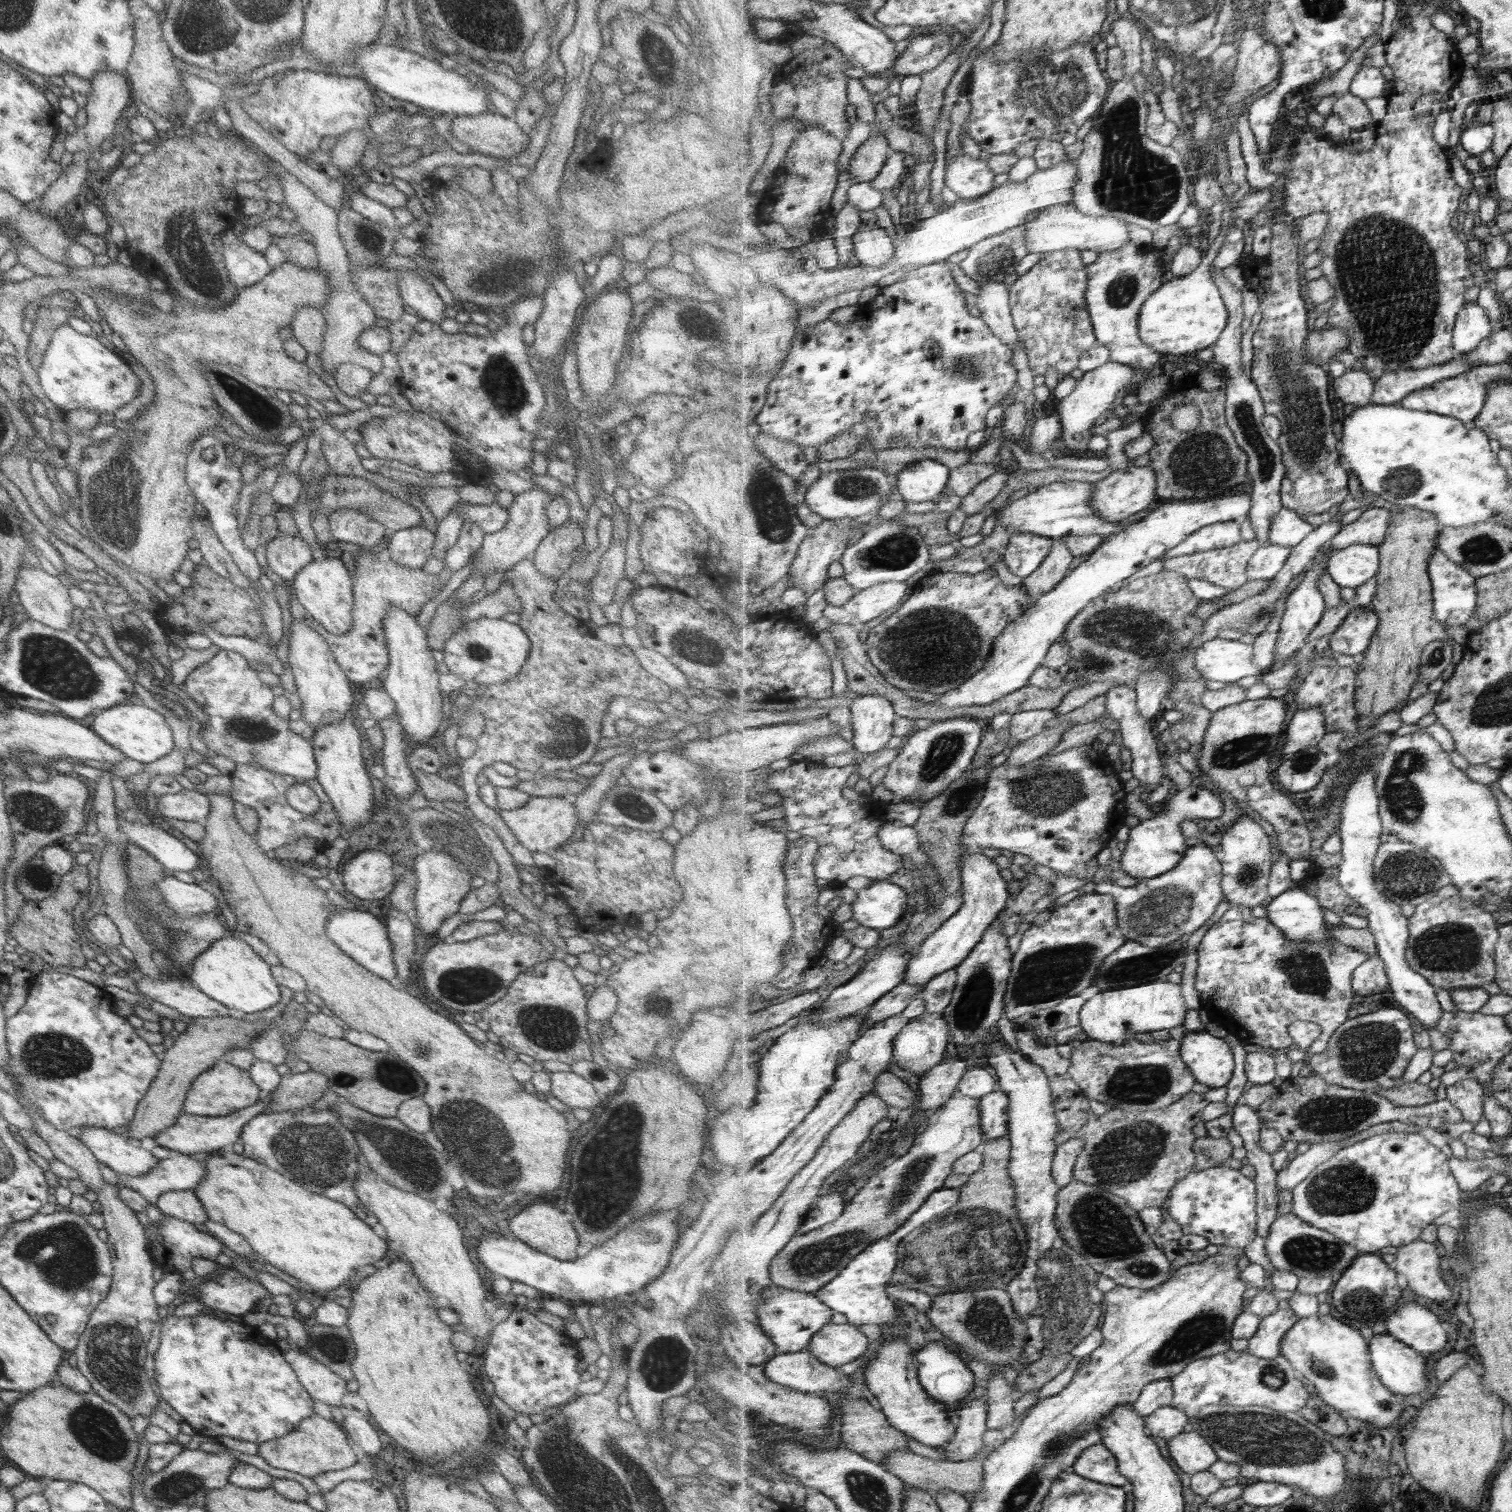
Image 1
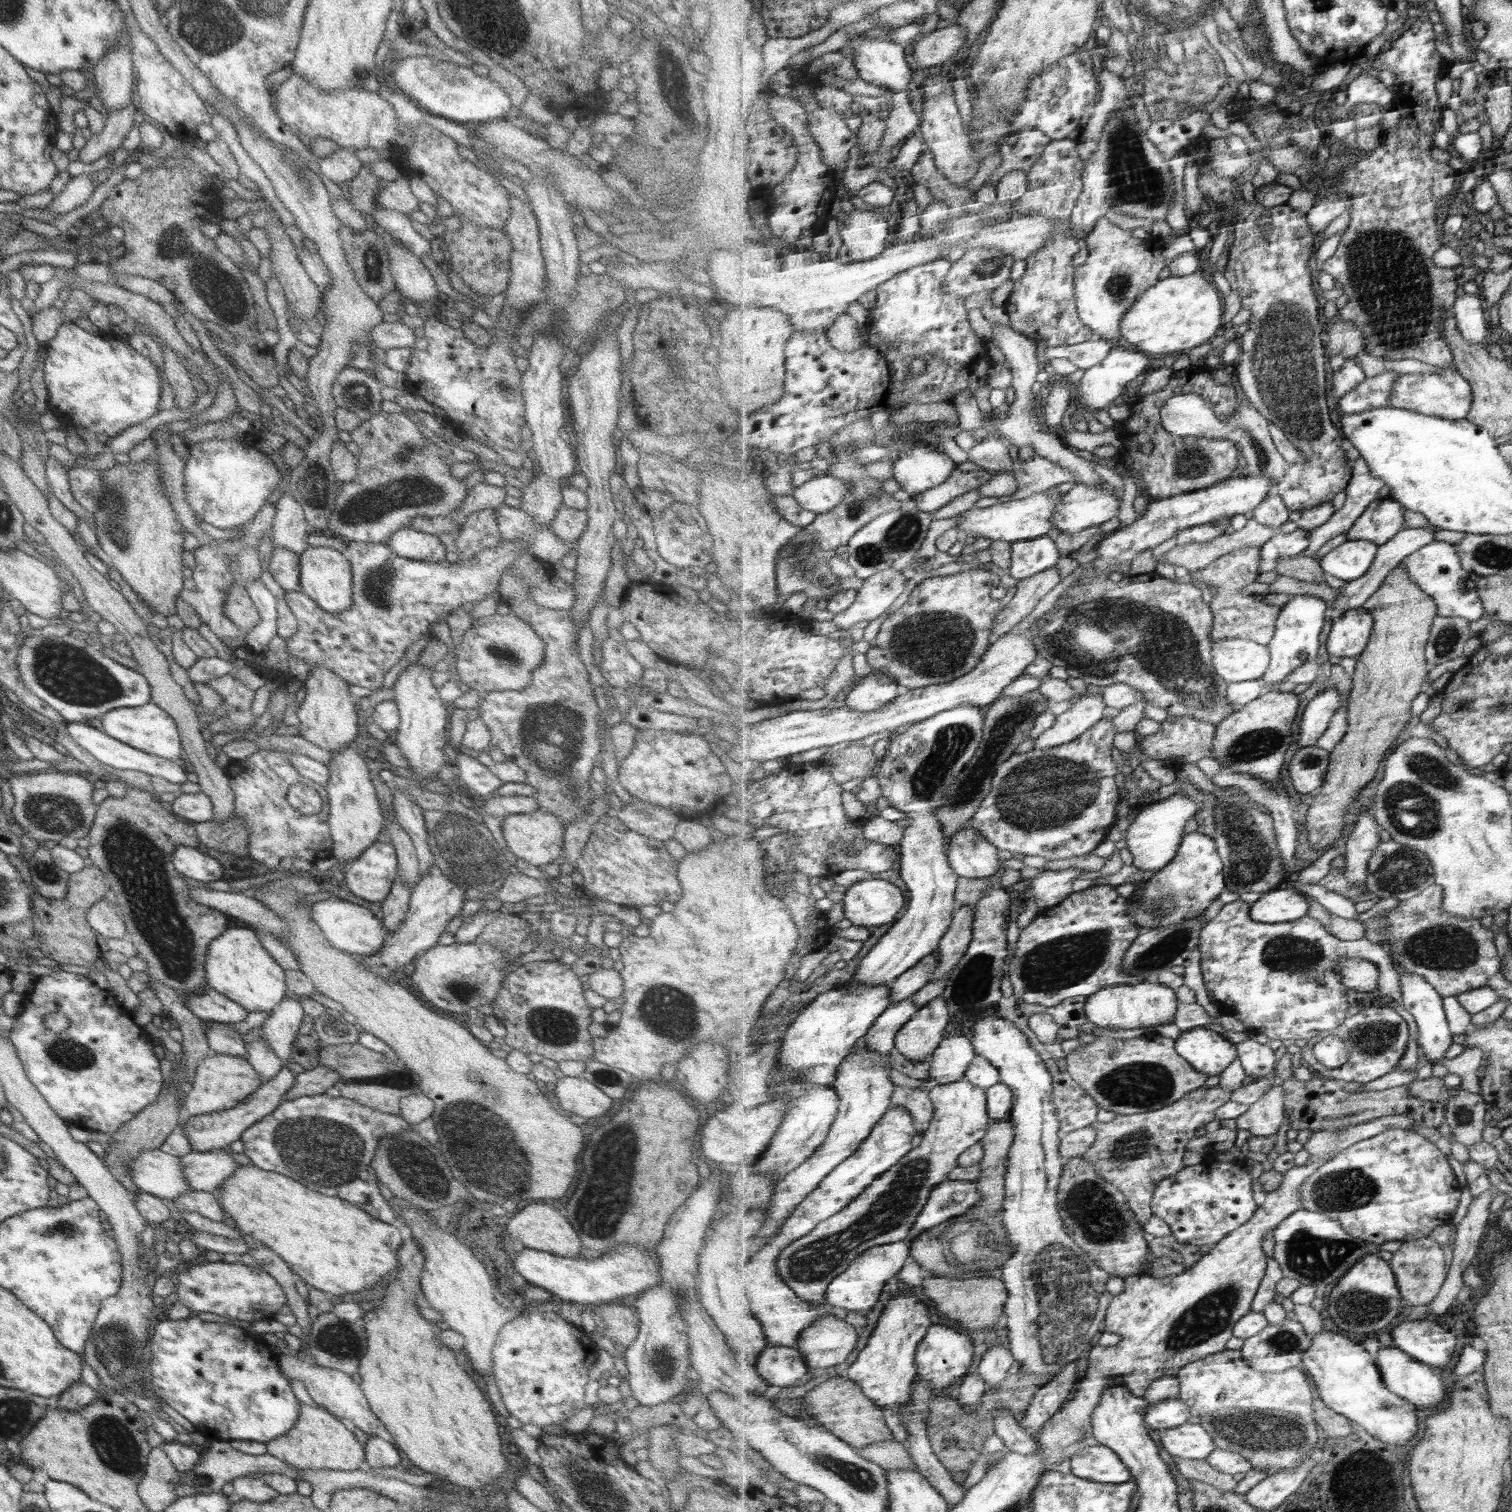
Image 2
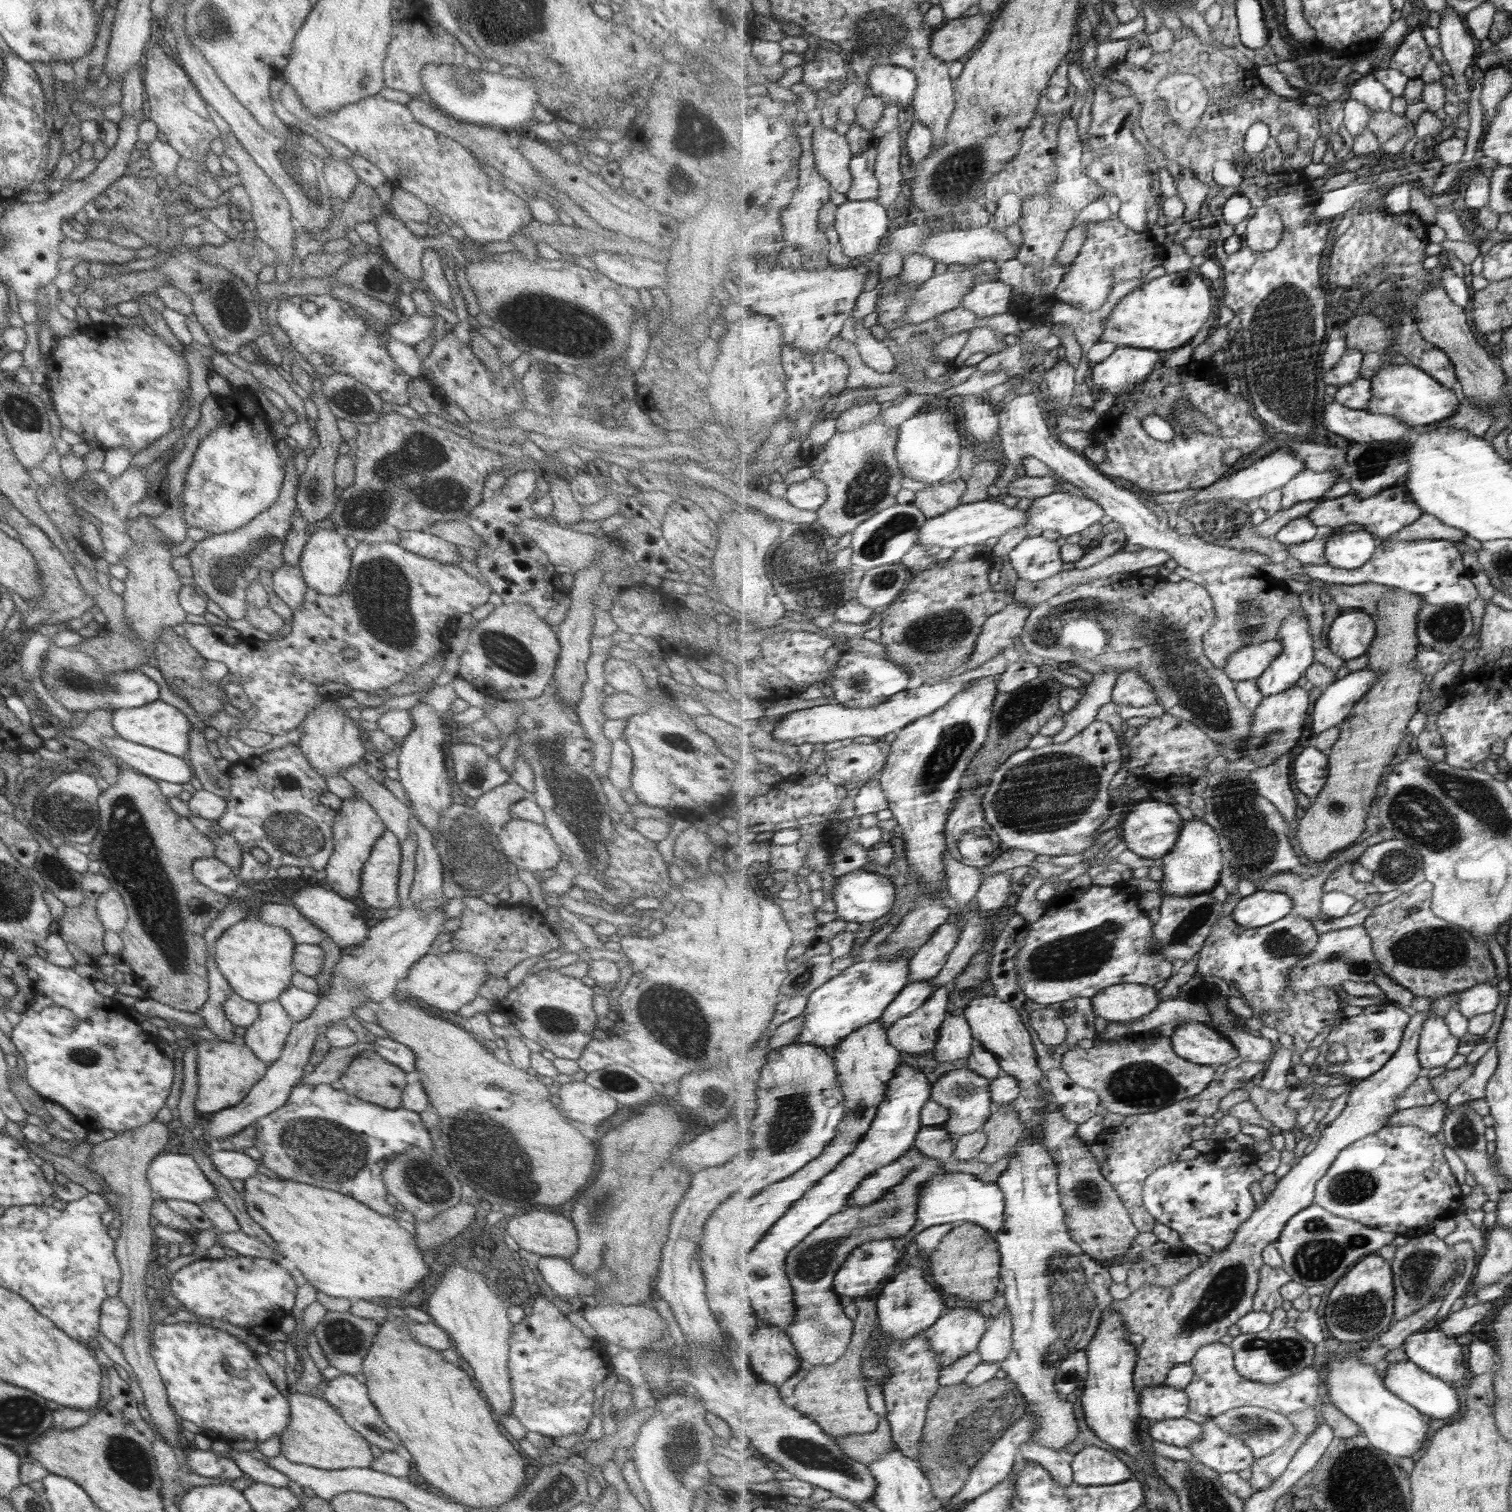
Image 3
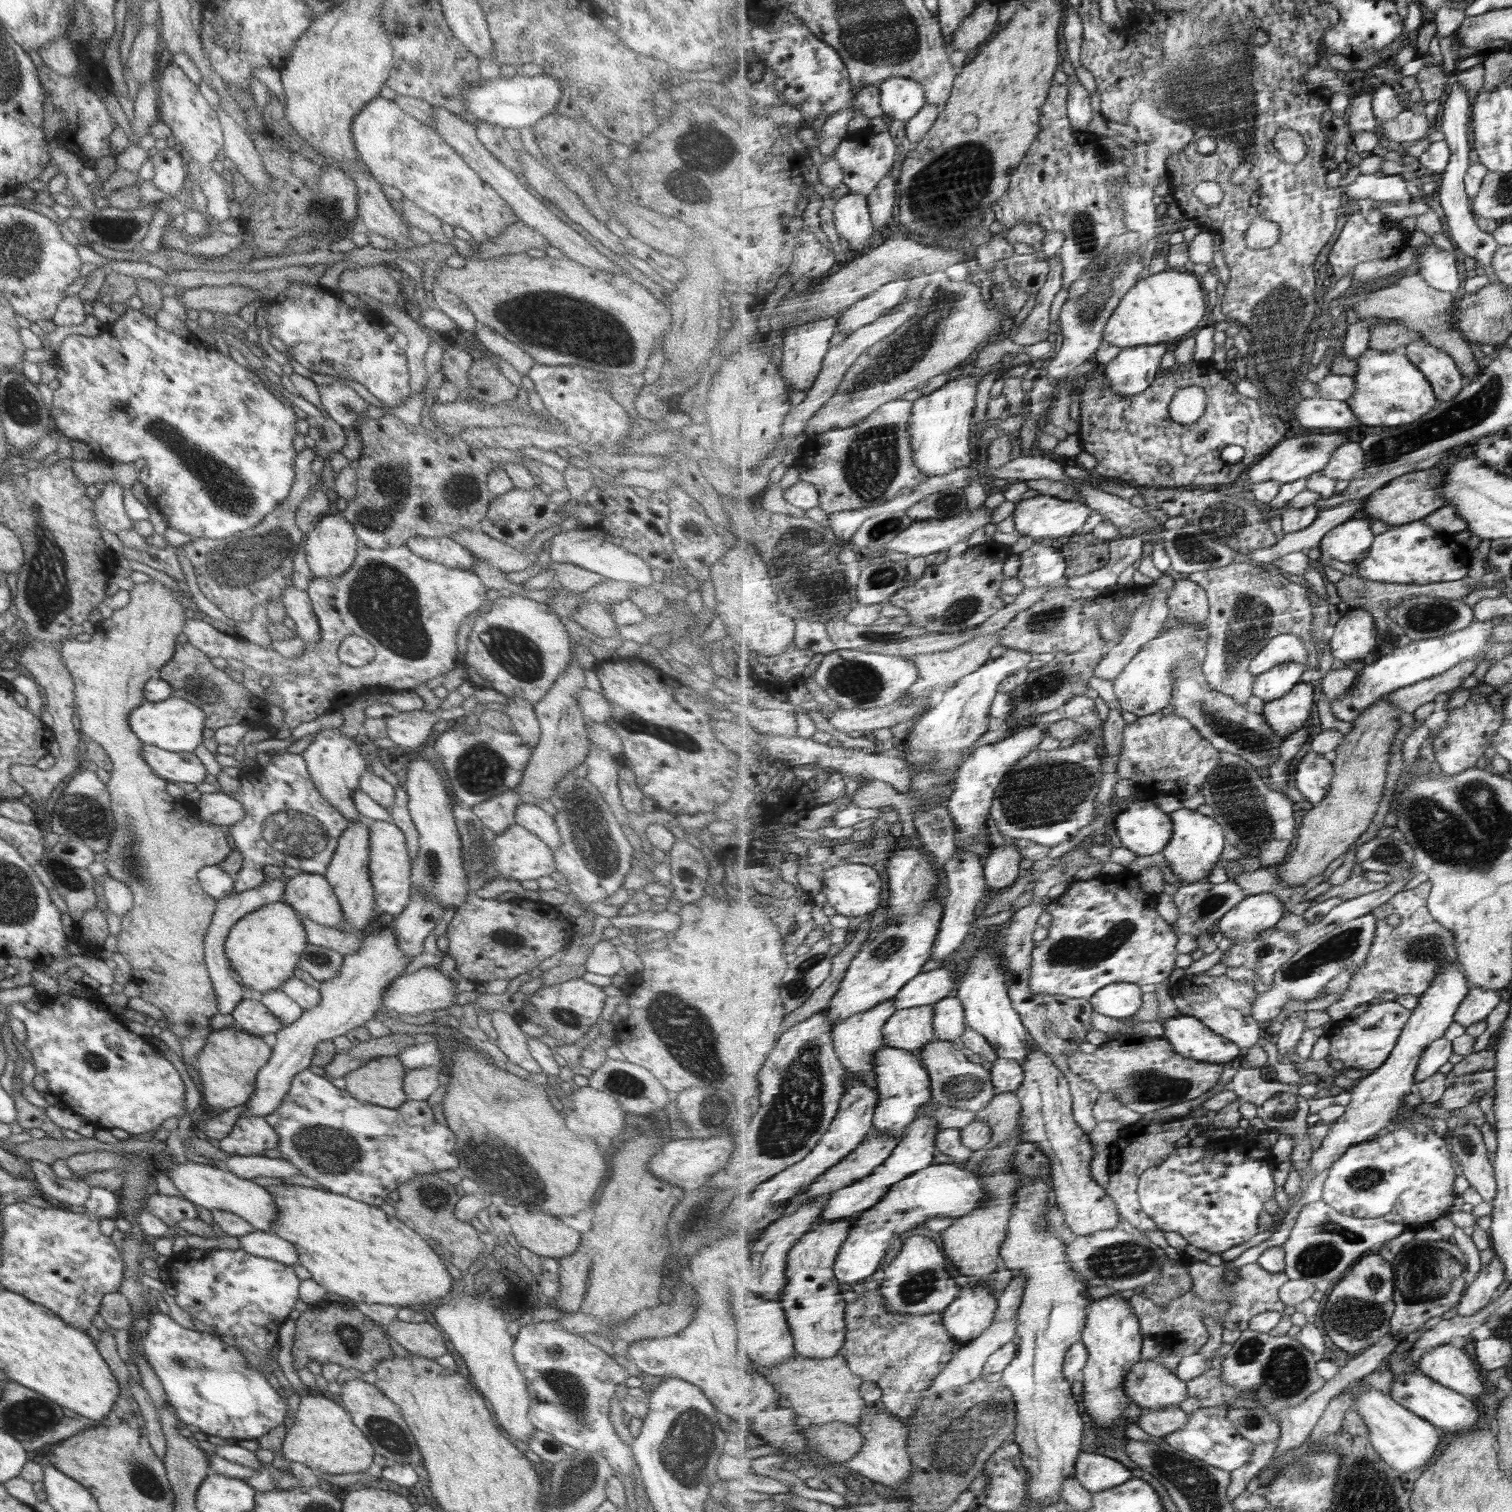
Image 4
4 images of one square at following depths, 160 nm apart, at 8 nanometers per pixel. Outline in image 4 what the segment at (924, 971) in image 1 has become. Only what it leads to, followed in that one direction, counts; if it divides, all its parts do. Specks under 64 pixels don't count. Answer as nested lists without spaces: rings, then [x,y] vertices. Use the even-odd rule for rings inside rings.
[[[1033,725],[1031,728],[1014,732],[1012,735],[1005,736],[1004,739],[988,745],[977,747],[961,764],[954,780],[954,791],[949,796],[946,803],[950,810],[955,824],[959,827],[956,836],[956,845],[975,853],[978,857],[987,858],[994,846],[989,840],[989,830],[987,830],[987,819],[990,818],[990,812],[994,803],[995,791],[998,786],[1006,779],[1007,772],[1011,771],[1023,758],[1030,752],[1039,748],[1043,742],[1042,738],[1048,735],[1042,725]]]

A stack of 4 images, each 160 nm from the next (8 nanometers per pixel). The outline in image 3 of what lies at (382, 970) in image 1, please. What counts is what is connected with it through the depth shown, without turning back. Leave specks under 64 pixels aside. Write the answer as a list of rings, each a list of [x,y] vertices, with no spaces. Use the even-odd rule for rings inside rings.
[[[323,885],[305,886],[297,890],[290,899],[293,903],[292,908],[331,938],[338,947],[362,943],[367,934],[369,927],[363,922],[361,918],[363,914],[359,912],[357,906]]]

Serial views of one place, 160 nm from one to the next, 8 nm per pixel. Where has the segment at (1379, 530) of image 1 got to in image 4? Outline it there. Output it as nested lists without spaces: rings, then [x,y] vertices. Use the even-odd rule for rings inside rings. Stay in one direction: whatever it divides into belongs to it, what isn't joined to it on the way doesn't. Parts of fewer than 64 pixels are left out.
[[[1435,464],[1430,469],[1411,471],[1403,476],[1394,478],[1388,485],[1376,490],[1364,504],[1359,515],[1377,518],[1392,527],[1409,524],[1413,521],[1424,520],[1426,516],[1448,504],[1442,493],[1444,480],[1448,475],[1445,464]]]

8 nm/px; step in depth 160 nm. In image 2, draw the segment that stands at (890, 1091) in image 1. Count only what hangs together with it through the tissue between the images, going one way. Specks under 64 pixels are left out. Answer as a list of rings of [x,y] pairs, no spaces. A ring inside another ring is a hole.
[[[897,1085],[892,1099],[892,1107],[895,1106],[907,1109],[914,1117],[914,1124],[919,1130],[925,1132],[931,1127],[935,1106],[929,1091]]]

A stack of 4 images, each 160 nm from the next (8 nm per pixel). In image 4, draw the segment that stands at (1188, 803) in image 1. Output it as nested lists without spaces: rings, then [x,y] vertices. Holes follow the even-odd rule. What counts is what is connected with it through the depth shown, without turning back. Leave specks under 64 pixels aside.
[[[1148,797],[1136,800],[1115,819],[1115,831],[1122,846],[1137,856],[1163,852],[1174,835],[1174,821]]]

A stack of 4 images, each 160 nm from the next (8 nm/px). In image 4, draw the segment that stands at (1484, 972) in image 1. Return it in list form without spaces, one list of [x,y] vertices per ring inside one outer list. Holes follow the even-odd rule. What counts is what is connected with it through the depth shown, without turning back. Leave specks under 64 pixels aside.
[[[1426,880],[1413,889],[1401,891],[1372,913],[1377,917],[1377,928],[1365,968],[1351,976],[1347,990],[1339,995],[1340,999],[1336,1003],[1326,1009],[1333,1022],[1348,1019],[1357,1005],[1374,1003],[1379,996],[1383,996],[1383,992],[1423,996],[1447,963],[1457,963],[1461,972],[1466,974],[1465,967],[1458,961],[1455,933],[1435,920],[1428,908],[1433,885]],[[1391,914],[1399,916],[1399,925],[1392,927],[1384,922]]]

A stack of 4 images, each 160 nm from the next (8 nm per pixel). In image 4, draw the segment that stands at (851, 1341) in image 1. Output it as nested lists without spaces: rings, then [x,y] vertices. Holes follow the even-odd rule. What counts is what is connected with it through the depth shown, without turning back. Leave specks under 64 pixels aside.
[[[938,1038],[917,1053],[930,1072],[933,1100],[939,1105],[971,1110],[977,1114],[979,1110],[987,1108],[999,1092],[995,1088],[991,1071],[984,1068],[983,1063],[971,1062],[967,1058],[969,1050],[965,1045],[964,1050],[961,1050],[962,1045],[964,1044]],[[856,1216],[827,1220],[815,1226],[791,1248],[786,1268],[787,1284],[780,1301],[795,1339],[798,1354],[812,1359],[830,1359],[840,1354],[846,1343],[845,1298],[837,1289],[839,1279],[834,1273],[836,1258],[851,1236]]]

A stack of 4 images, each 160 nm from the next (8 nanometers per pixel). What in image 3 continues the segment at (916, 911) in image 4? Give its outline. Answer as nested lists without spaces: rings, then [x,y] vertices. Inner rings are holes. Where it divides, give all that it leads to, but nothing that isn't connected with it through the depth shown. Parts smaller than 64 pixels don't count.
[[[878,955],[870,961],[852,964],[807,997],[806,1021],[799,1036],[800,1041],[834,1050],[853,1031],[882,1019],[886,1008],[911,982],[910,974],[910,959],[903,957],[884,959]]]

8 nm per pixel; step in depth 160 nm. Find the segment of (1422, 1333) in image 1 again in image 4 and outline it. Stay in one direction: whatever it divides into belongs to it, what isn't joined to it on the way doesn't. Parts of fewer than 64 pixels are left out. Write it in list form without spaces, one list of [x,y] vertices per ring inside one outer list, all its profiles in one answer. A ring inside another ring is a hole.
[[[1461,1343],[1443,1344],[1426,1352],[1420,1358],[1417,1370],[1466,1397],[1481,1396],[1489,1391],[1485,1371]]]

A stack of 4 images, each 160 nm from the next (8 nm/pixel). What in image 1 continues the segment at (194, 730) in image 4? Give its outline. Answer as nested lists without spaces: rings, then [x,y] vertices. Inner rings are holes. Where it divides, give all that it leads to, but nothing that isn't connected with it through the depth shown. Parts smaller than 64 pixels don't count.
[[[139,703],[121,704],[97,712],[93,718],[91,730],[107,744],[122,752],[121,754],[125,758],[135,760],[141,765],[149,764],[165,757],[173,749],[171,730],[165,723],[163,715]]]

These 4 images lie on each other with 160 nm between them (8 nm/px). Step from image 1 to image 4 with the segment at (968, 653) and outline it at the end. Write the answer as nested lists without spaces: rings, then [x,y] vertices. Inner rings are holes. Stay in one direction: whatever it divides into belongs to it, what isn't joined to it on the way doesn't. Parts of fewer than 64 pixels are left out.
[[[984,542],[967,548],[964,553],[949,556],[944,563],[926,567],[917,583],[899,589],[891,604],[904,608],[911,617],[911,624],[929,632],[959,634],[979,628],[1008,604],[1001,598],[1005,560],[1012,552],[1007,546]]]

